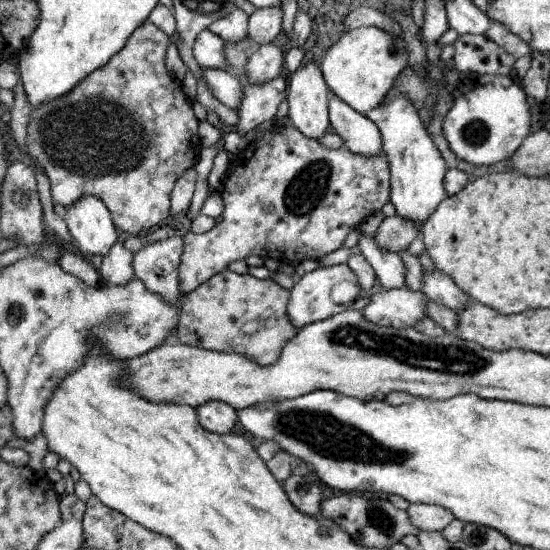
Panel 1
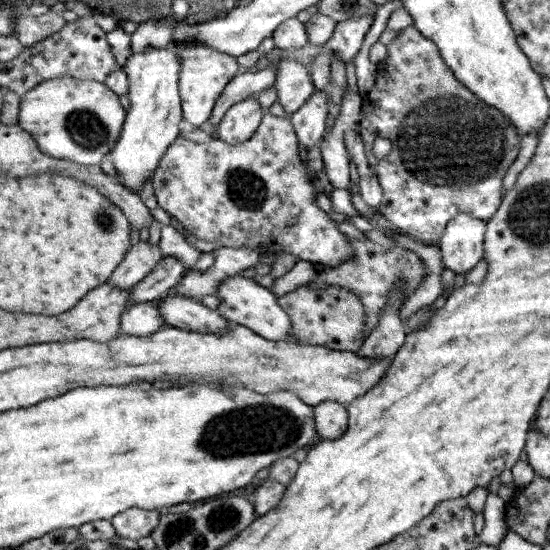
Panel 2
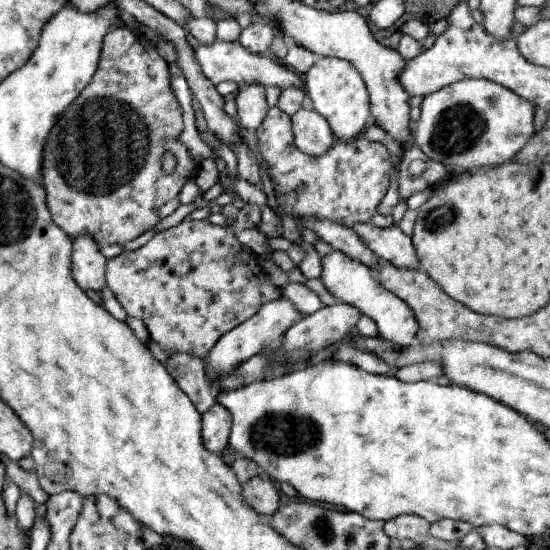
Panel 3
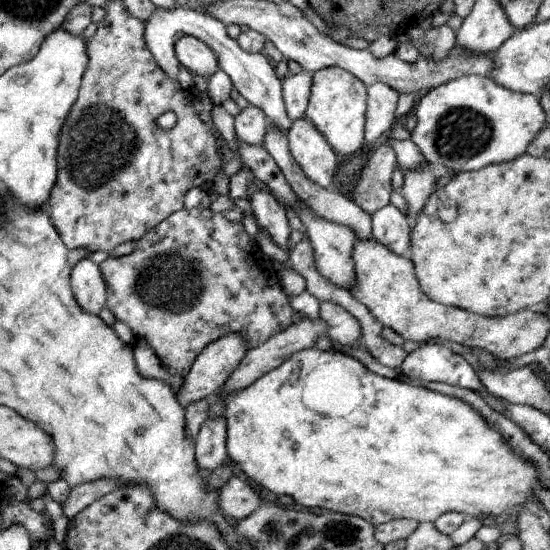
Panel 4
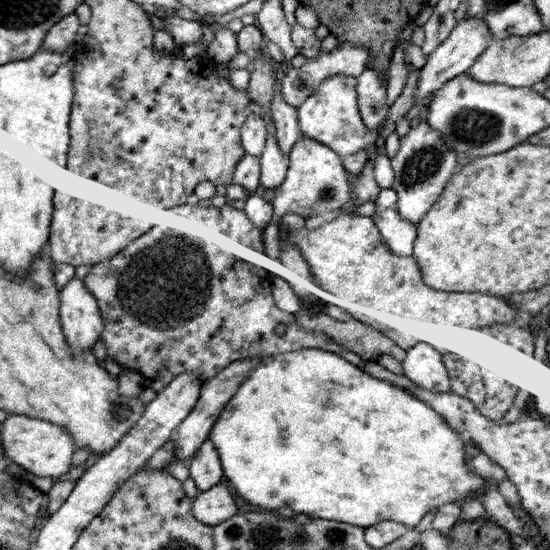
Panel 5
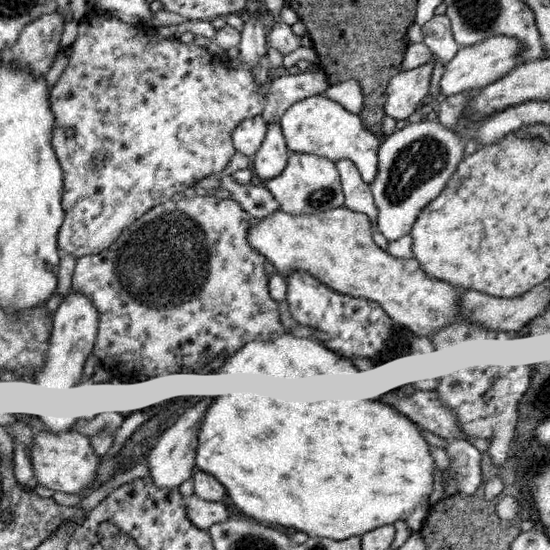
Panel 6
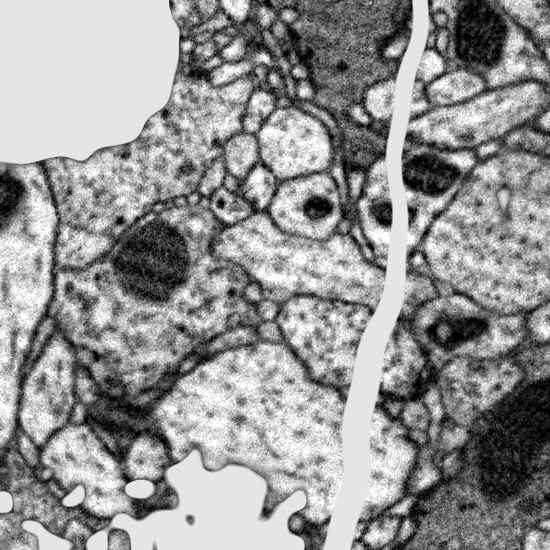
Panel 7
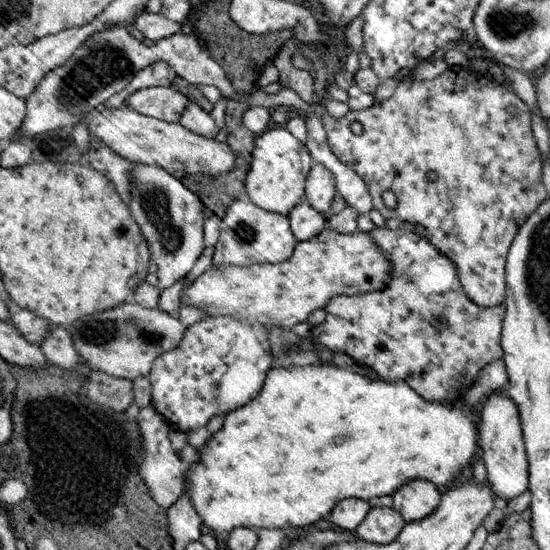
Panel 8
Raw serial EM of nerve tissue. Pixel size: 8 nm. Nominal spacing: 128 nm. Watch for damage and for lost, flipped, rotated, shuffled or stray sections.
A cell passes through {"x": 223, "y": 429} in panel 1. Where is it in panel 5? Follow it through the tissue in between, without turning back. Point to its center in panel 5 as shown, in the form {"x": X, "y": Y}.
{"x": 205, "y": 471}

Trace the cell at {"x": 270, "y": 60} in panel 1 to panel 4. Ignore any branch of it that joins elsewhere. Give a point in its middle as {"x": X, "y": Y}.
{"x": 251, "y": 123}

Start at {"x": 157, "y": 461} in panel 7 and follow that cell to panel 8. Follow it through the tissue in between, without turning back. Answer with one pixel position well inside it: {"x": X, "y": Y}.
{"x": 416, "y": 499}

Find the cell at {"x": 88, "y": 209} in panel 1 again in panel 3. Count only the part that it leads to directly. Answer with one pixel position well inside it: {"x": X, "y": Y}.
{"x": 89, "y": 266}

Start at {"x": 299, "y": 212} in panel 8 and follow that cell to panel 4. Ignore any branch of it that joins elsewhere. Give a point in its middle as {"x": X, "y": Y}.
{"x": 252, "y": 74}

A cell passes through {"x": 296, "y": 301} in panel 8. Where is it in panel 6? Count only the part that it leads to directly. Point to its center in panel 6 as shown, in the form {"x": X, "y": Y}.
{"x": 336, "y": 247}

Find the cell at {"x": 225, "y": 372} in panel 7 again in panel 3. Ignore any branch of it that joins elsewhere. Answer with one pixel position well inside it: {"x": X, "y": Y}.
{"x": 379, "y": 447}

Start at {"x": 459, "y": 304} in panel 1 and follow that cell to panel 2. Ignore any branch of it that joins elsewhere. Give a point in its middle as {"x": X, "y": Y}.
{"x": 138, "y": 261}

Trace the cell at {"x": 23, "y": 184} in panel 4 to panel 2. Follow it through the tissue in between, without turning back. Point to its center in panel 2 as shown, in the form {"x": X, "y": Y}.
{"x": 463, "y": 16}

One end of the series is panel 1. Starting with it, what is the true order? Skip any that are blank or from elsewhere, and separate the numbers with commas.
1, 2, 3, 4, 5, 6, 7, 8

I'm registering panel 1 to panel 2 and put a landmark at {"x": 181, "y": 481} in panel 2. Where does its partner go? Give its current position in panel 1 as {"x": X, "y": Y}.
{"x": 368, "y": 481}

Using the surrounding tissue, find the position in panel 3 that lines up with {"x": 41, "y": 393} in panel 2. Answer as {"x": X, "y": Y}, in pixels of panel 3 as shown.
{"x": 508, "y": 393}

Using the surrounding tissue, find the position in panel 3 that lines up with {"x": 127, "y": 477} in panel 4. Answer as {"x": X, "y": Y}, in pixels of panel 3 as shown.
{"x": 127, "y": 477}

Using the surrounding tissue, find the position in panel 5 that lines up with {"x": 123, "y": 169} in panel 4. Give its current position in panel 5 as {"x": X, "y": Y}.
{"x": 127, "y": 162}

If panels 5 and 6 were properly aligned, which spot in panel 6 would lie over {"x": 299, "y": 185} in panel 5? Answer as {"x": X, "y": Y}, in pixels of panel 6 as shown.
{"x": 293, "y": 181}

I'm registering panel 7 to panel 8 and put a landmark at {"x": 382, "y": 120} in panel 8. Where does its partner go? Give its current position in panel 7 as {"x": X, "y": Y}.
{"x": 179, "y": 94}

